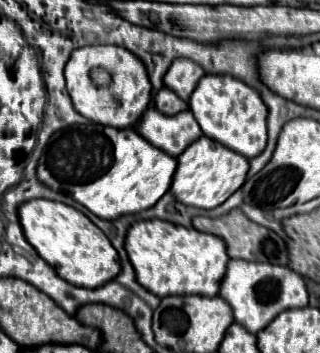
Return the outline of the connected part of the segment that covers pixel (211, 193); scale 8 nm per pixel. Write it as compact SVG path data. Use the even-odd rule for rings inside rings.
M201 136L177 158L177 176L173 176L171 194L185 206L209 210L223 204L245 182L247 170L249 160L245 156L225 148L207 136Z

